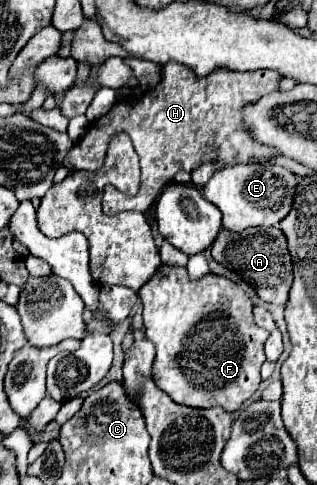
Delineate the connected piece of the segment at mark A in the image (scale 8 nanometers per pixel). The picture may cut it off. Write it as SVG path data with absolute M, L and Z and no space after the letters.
M274 226L274 228L246 228L244 232L236 234L230 230L222 230L212 244L212 258L232 270L236 276L240 276L244 282L248 282L260 300L268 304L286 304L288 302L288 292L294 280L292 274L292 258L288 252L286 236L284 232Z

